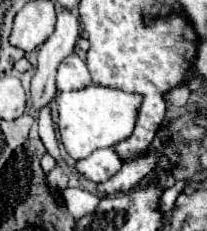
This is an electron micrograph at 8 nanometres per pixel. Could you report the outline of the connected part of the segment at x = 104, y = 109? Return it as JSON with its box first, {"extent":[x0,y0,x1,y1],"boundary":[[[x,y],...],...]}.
{"extent":[58,84,140,158],"boundary":[[[90,84],[76,92],[58,94],[58,132],[70,158],[88,158],[98,148],[110,148],[132,136],[136,126],[136,114],[140,112],[140,94],[128,94],[110,86]]]}

